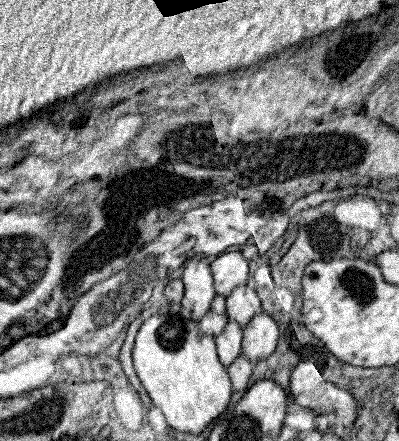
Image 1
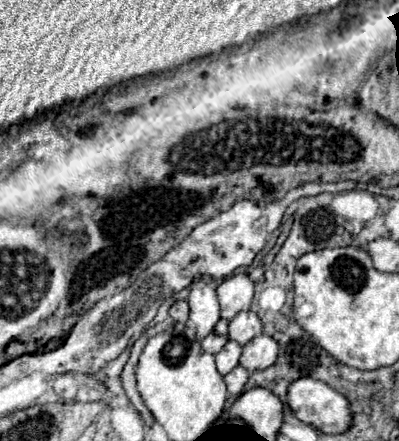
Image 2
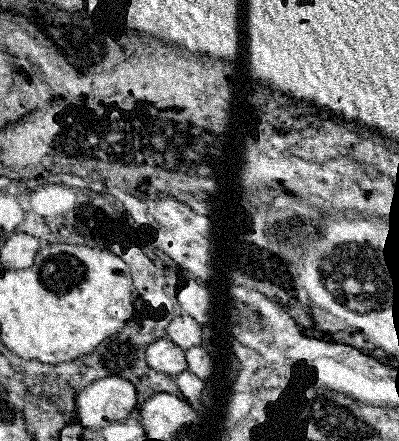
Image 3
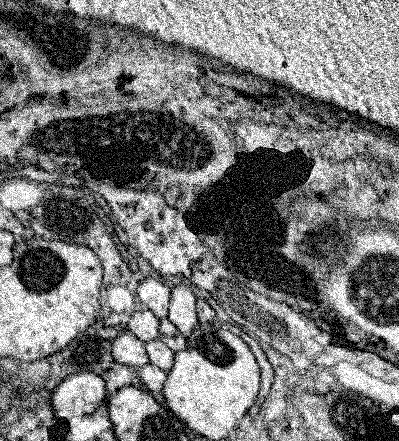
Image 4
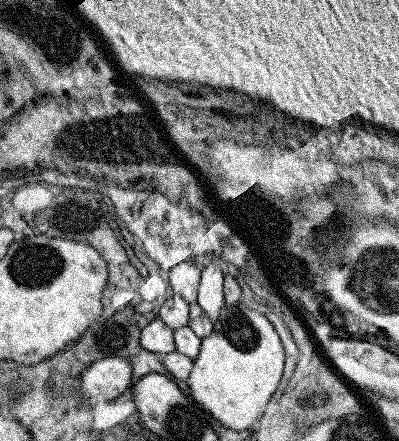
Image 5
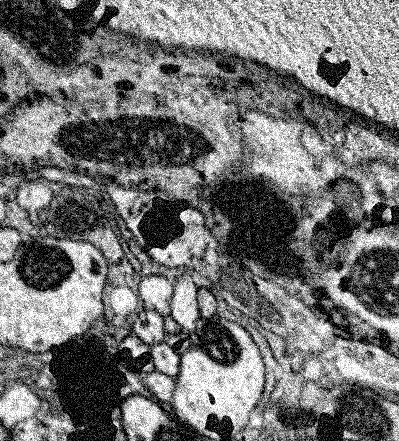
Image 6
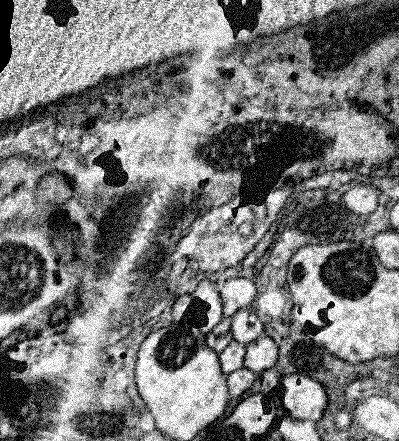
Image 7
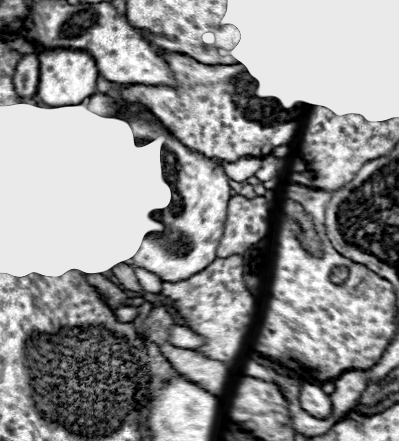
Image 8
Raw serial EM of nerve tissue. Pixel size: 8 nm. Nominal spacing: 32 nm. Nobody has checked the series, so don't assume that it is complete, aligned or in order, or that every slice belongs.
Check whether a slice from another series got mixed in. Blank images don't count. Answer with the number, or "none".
8

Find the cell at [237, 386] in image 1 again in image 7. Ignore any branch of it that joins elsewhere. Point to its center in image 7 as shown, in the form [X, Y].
[237, 383]

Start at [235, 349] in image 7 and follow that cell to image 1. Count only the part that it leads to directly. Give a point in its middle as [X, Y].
[228, 343]

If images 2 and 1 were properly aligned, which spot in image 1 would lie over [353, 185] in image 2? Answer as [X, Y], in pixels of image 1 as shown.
[354, 190]

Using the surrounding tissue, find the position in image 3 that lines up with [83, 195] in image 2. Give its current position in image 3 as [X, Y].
[259, 185]

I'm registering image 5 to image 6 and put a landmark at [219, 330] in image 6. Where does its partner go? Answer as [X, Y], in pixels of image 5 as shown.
[241, 317]

